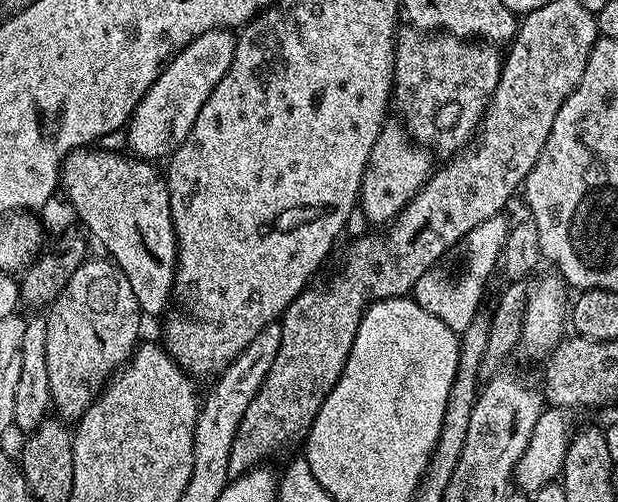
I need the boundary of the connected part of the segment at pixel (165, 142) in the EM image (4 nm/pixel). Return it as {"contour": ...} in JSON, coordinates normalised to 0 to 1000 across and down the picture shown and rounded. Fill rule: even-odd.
{"contour":[[[371,56],[328,64],[328,72],[303,88],[303,96],[291,100],[261,137],[251,167],[228,193],[206,245],[209,291],[223,317],[272,317],[286,291],[303,279],[303,263],[309,263],[316,231],[322,231],[328,207],[335,207],[335,191],[348,183],[348,167],[354,167],[367,135],[374,135],[382,86],[379,62]]]}

